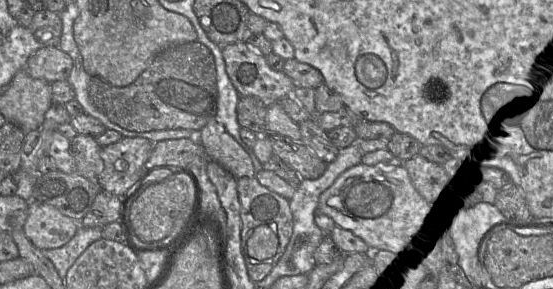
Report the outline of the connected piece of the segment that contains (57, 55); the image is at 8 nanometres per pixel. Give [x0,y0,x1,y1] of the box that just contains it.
[23,46,73,83]

